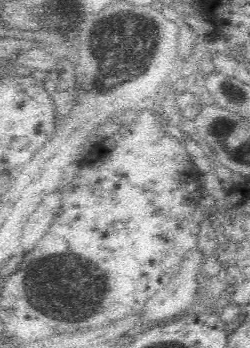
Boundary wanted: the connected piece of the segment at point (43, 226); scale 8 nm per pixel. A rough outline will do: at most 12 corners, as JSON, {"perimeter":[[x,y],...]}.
{"perimeter":[[52,192],[28,218],[19,251],[30,250],[48,232],[62,192]]}

